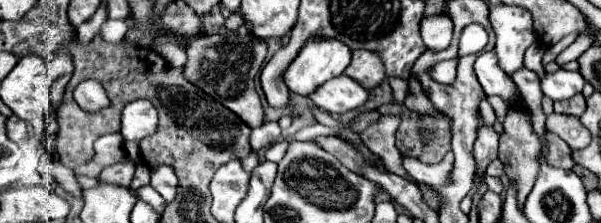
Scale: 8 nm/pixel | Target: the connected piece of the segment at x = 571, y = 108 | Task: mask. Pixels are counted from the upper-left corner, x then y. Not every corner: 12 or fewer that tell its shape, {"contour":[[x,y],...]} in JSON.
{"contour":[[579,93],[567,101],[555,101],[555,113],[581,117],[585,97]]}

